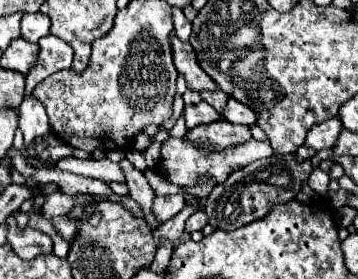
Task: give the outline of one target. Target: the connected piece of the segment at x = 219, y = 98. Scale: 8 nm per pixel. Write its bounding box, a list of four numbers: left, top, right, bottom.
[201,92,229,114]

